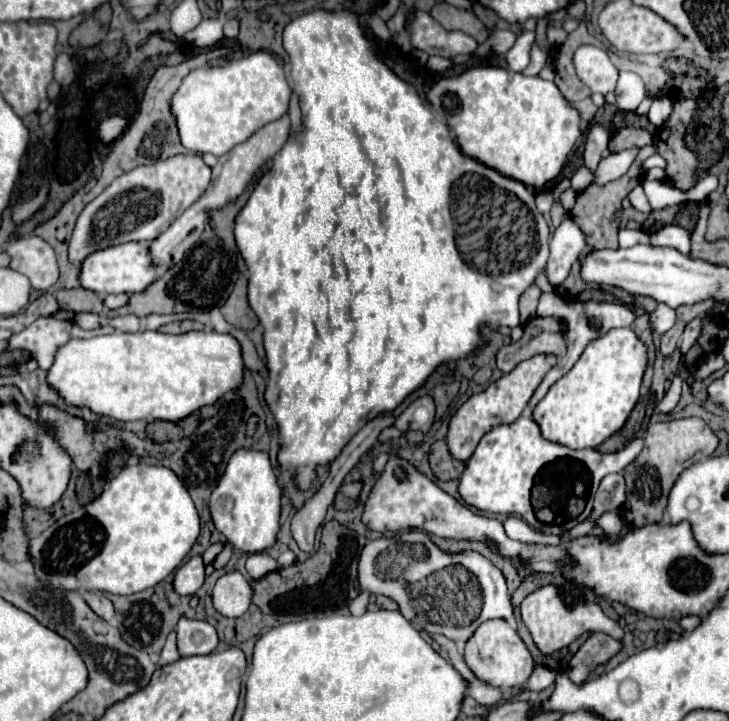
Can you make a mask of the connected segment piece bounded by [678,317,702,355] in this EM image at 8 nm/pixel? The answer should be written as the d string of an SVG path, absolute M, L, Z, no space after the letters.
M700 317L692 319L692 321L684 327L682 341L680 341L680 345L678 345L678 349L680 349L680 353L682 353L682 355L686 355L686 353L688 353L688 349L690 349L690 347L694 345L694 341L698 339L698 335L700 335L700 327L702 327L702 319L700 319Z

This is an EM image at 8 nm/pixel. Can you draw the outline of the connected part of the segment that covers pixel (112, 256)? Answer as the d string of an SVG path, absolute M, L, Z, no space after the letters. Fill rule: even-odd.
M124 243L92 253L82 263L80 285L96 293L142 293L148 285L156 281L158 267L152 265L146 243Z

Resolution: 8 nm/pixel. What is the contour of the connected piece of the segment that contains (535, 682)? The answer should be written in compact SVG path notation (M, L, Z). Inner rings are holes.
M538 665L538 667L534 669L534 673L528 677L526 687L524 687L522 691L542 691L542 689L546 689L546 687L550 687L550 685L554 683L554 677L556 677L554 671Z

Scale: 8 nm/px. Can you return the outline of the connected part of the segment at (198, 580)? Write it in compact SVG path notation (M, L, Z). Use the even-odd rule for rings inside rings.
M202 555L186 561L174 575L174 589L178 595L194 595L204 583L204 561Z

